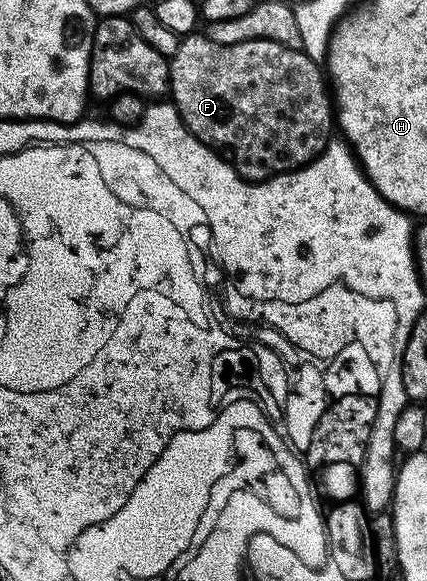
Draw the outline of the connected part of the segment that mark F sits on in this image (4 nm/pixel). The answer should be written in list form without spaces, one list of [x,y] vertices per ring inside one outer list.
[[[193,32],[185,35],[179,41],[176,52],[168,60],[170,64],[170,89],[168,91],[169,101],[173,102],[181,116],[183,124],[211,150],[222,155],[227,162],[233,166],[234,171],[246,182],[267,182],[269,178],[275,178],[281,174],[287,174],[293,170],[298,170],[305,166],[307,162],[318,158],[322,150],[332,141],[330,129],[333,131],[336,126],[336,110],[332,105],[332,94],[328,89],[328,78],[324,73],[323,67],[317,61],[300,50],[293,50],[276,40],[244,40],[240,44],[216,44],[209,33]]]

